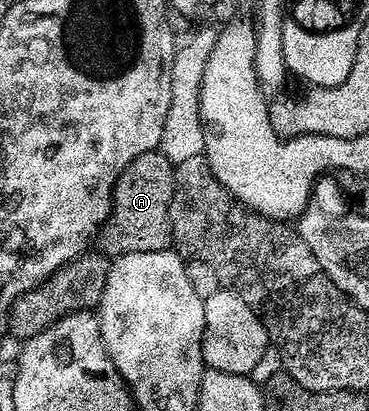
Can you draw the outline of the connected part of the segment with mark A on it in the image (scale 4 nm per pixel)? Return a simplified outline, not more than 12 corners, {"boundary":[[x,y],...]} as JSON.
{"boundary":[[147,152],[122,172],[98,248],[163,252],[175,167]]}

